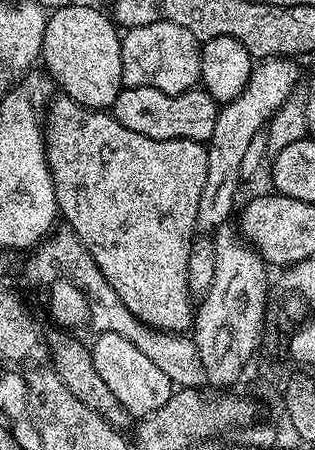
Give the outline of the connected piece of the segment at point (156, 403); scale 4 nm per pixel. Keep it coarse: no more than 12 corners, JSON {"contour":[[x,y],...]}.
{"contour":[[99,333],[97,372],[132,417],[169,401],[169,377],[133,341]]}

